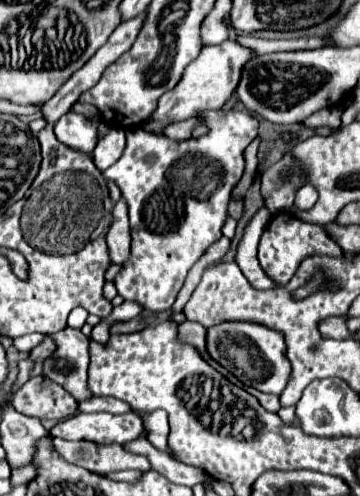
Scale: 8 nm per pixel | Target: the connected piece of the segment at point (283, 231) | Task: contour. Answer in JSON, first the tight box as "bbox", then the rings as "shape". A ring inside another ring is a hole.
{"bbox":[258,210,342,286],"shape":[[[286,210],[272,216],[272,220],[268,222],[268,226],[260,238],[260,246],[258,246],[258,260],[268,276],[272,276],[280,286],[284,286],[296,274],[302,260],[308,256],[314,256],[314,254],[342,258],[342,248],[336,244],[336,240],[330,238],[328,230],[320,224],[304,222],[304,220],[288,214]]]}

